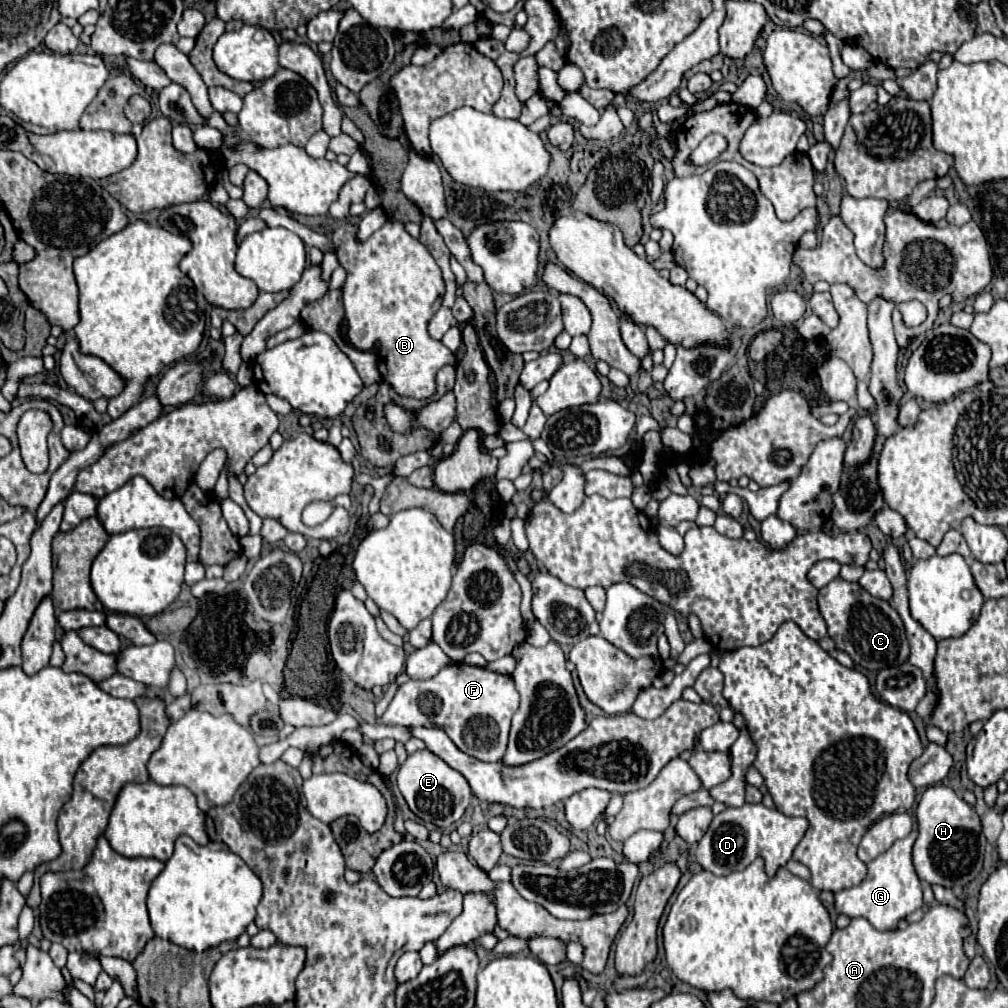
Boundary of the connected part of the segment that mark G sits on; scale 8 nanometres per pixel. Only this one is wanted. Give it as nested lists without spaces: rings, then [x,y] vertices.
[[[918,829],[900,841],[896,841],[888,851],[878,855],[868,863],[866,879],[850,889],[834,893],[834,909],[836,913],[844,913],[848,917],[864,917],[878,931],[892,931],[906,915],[922,907],[922,883],[912,865],[912,845],[918,837]]]

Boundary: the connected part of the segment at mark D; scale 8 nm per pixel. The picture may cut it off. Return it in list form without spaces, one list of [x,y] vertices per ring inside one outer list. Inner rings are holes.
[[[744,803],[738,809],[726,807],[722,813],[714,815],[708,831],[698,841],[696,861],[714,875],[728,875],[746,869],[754,857],[762,857],[766,861],[766,873],[772,877],[792,857],[806,829],[808,821],[804,817],[788,817],[776,809],[766,809],[762,803]]]

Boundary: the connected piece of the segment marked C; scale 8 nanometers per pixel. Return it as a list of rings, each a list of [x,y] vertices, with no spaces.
[[[836,577],[832,583],[828,583],[826,587],[822,587],[818,591],[818,607],[820,613],[828,625],[828,635],[834,639],[836,647],[846,651],[852,659],[854,665],[860,669],[872,669],[872,671],[880,671],[886,667],[896,667],[908,661],[910,649],[908,649],[908,641],[906,641],[906,633],[904,633],[904,625],[900,615],[890,607],[888,601],[882,599],[874,599],[872,595],[868,595],[866,591],[862,591],[862,587],[858,583],[848,583],[840,577]]]

